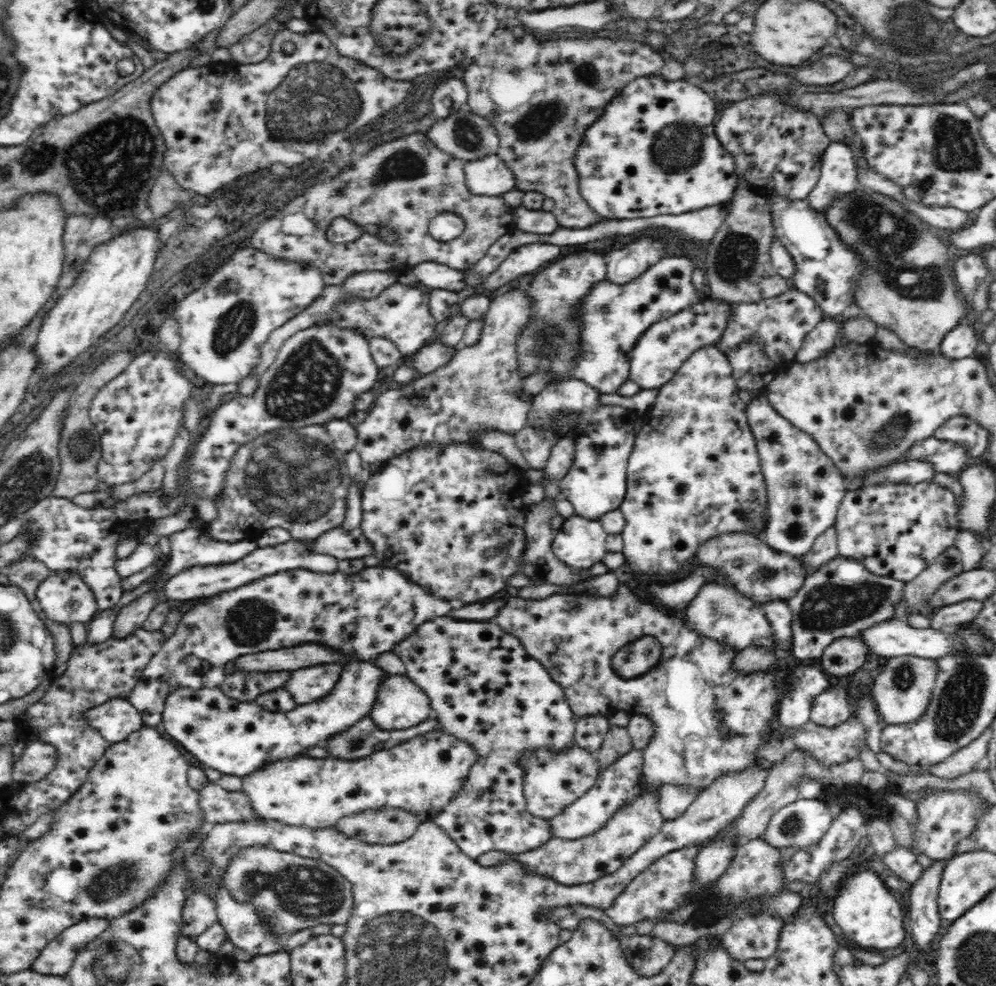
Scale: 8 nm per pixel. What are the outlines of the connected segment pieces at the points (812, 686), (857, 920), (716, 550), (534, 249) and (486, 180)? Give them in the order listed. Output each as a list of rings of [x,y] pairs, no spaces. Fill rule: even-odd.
[[[808,667],[804,670],[796,670],[796,676],[792,678],[794,684],[791,692],[782,700],[778,711],[778,724],[784,727],[784,729],[792,730],[799,729],[802,725],[805,725],[810,718],[810,708],[814,703],[814,700],[826,690],[831,688],[830,680],[826,678],[826,673],[818,668]]]
[[[858,872],[846,880],[834,900],[834,914],[831,918],[836,920],[840,935],[870,950],[892,950],[906,938],[902,906],[888,892],[888,885],[884,886],[884,882],[874,872]]]
[[[728,533],[706,541],[698,548],[700,564],[714,568],[715,575],[728,578],[734,589],[738,588],[743,596],[762,605],[774,600],[790,600],[796,596],[807,578],[807,570],[801,557],[792,558],[788,555],[772,551],[763,537],[758,538],[744,533]]]
[[[539,242],[514,248],[514,252],[483,280],[481,287],[489,291],[496,290],[508,284],[510,280],[516,280],[518,276],[530,276],[534,270],[558,259],[560,252],[562,250],[555,244],[540,244]]]
[[[495,155],[465,162],[465,183],[469,191],[482,196],[499,196],[516,189],[516,176],[506,163]]]

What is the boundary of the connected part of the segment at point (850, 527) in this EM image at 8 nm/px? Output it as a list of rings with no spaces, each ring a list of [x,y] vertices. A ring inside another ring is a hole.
[[[882,481],[847,490],[834,524],[839,556],[860,562],[874,575],[911,582],[954,546],[960,532],[955,500],[950,490],[924,481]]]

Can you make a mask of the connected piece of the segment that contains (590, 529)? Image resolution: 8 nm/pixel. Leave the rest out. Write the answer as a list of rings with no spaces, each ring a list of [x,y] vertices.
[[[574,516],[563,522],[558,529],[554,531],[554,540],[552,540],[552,550],[558,561],[564,562],[573,570],[588,570],[593,564],[601,563],[609,552],[607,547],[608,533],[599,520],[590,520],[588,517]]]

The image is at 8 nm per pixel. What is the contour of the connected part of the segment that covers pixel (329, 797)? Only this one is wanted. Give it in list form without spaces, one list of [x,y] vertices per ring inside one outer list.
[[[436,730],[415,736],[394,748],[373,752],[358,760],[342,760],[340,757],[312,758],[298,756],[270,763],[242,777],[242,791],[250,799],[250,806],[258,817],[284,821],[286,824],[323,829],[334,827],[345,816],[358,815],[362,811],[378,811],[382,807],[402,808],[417,816],[421,822],[429,820],[444,808],[450,797],[460,792],[471,766],[477,761],[474,747],[451,734]]]

